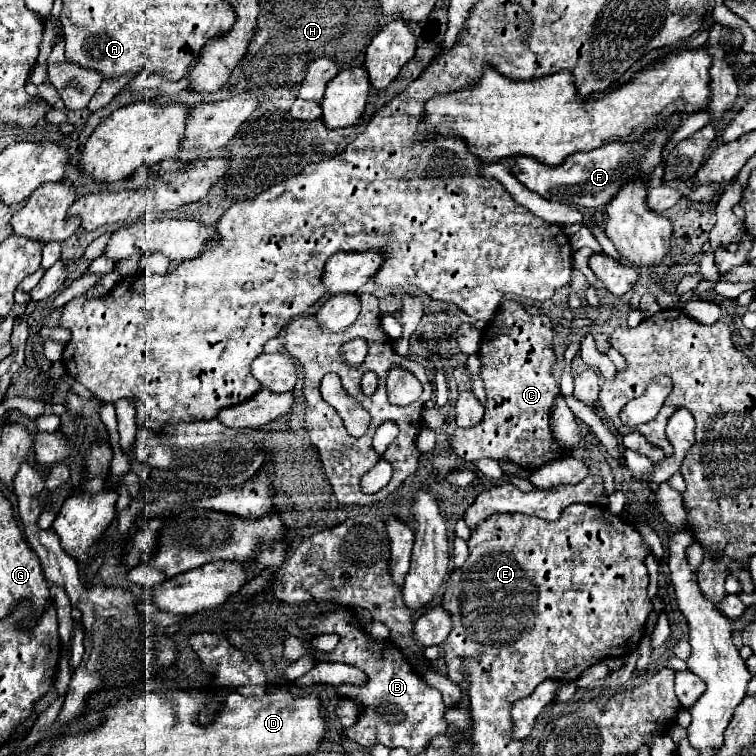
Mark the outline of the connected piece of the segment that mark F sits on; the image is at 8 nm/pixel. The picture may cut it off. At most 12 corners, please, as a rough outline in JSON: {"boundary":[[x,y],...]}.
{"boundary":[[685,120],[609,142],[559,166],[517,156],[509,170],[547,200],[599,210],[661,164]]}

